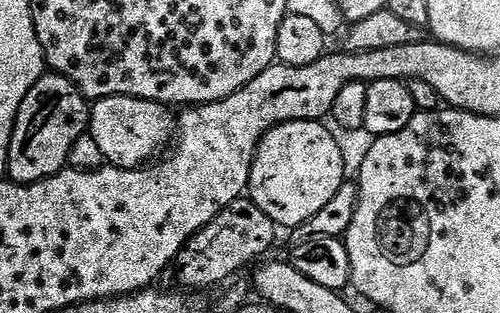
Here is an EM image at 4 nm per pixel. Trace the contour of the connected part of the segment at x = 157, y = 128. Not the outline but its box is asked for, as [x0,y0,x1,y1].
[88,95,174,169]

